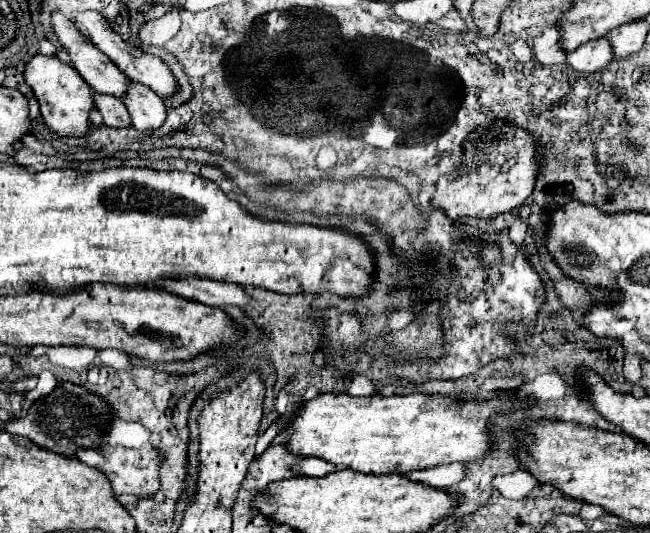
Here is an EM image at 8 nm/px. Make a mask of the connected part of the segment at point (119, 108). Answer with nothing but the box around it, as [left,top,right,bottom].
[94,94,132,128]

